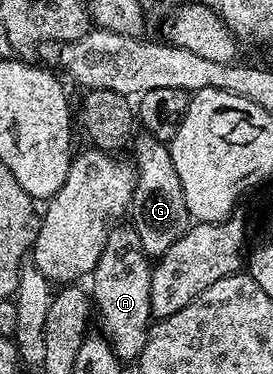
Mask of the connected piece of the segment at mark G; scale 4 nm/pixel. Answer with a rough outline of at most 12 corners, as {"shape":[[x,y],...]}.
{"shape":[[135,137],[130,220],[159,258],[188,231],[174,158]]}

